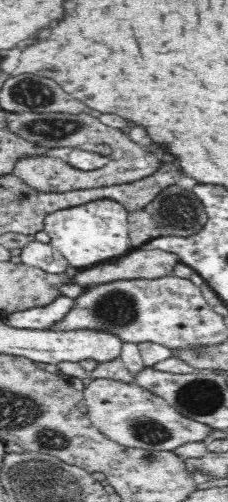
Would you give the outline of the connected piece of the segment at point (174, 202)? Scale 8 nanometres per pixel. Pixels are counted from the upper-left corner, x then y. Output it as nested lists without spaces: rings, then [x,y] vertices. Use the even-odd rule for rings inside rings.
[[[170,185],[152,200],[151,218],[160,228],[162,236],[188,238],[203,230],[208,222],[204,204],[195,192]],[[172,228],[180,234],[172,234]]]

